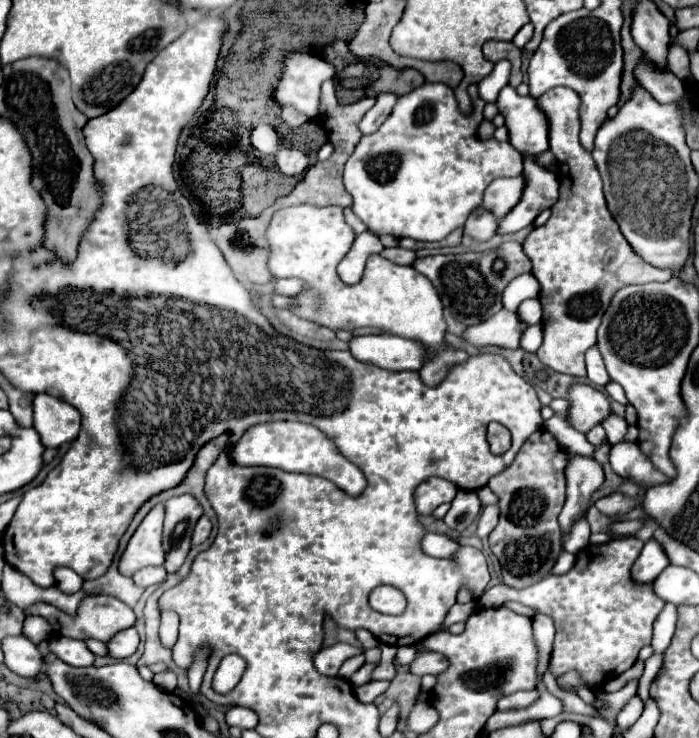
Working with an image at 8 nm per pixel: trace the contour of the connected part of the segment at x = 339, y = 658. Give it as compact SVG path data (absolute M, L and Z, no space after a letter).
M335 644L335 646L327 646L321 648L315 656L313 656L313 666L317 668L319 674L323 676L337 676L341 664L349 658L363 652L361 648L349 646L349 644Z

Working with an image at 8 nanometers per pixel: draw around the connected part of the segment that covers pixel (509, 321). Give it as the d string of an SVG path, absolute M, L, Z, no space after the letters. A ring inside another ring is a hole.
M499 310L489 320L467 328L465 340L473 346L503 346L503 348L519 348L519 340L525 332L527 324L519 320L519 314L513 310Z

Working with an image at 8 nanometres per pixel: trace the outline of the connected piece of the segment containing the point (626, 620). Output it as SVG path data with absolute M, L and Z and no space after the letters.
M635 536L611 540L601 546L587 546L577 554L575 566L561 576L549 574L539 584L523 590L497 584L479 598L481 606L501 606L507 600L537 608L555 620L557 636L551 652L553 676L577 670L589 688L609 682L637 662L637 654L651 642L653 622L665 606L653 592L653 582L633 582L631 566L637 560L643 542Z

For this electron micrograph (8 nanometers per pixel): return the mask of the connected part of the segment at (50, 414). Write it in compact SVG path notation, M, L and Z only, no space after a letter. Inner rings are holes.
M37 394L35 418L35 428L47 448L57 448L63 442L75 440L81 428L79 410L51 394Z

